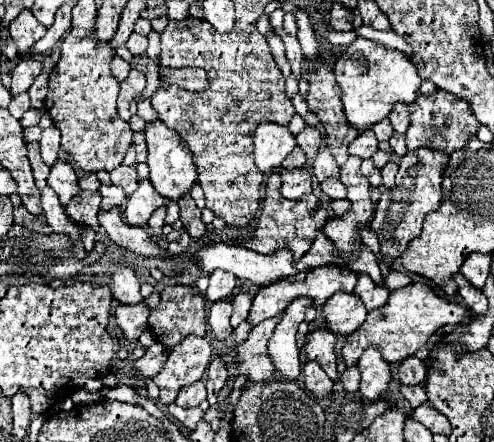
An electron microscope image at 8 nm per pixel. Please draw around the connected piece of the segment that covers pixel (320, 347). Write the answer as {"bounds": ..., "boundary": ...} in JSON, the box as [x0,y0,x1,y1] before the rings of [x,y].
{"bounds":[303,328,339,382],"boundary":[[[325,328],[325,330],[309,332],[305,336],[305,344],[303,344],[303,352],[307,354],[307,360],[317,360],[333,382],[339,380],[335,340],[337,340],[337,336]]]}

